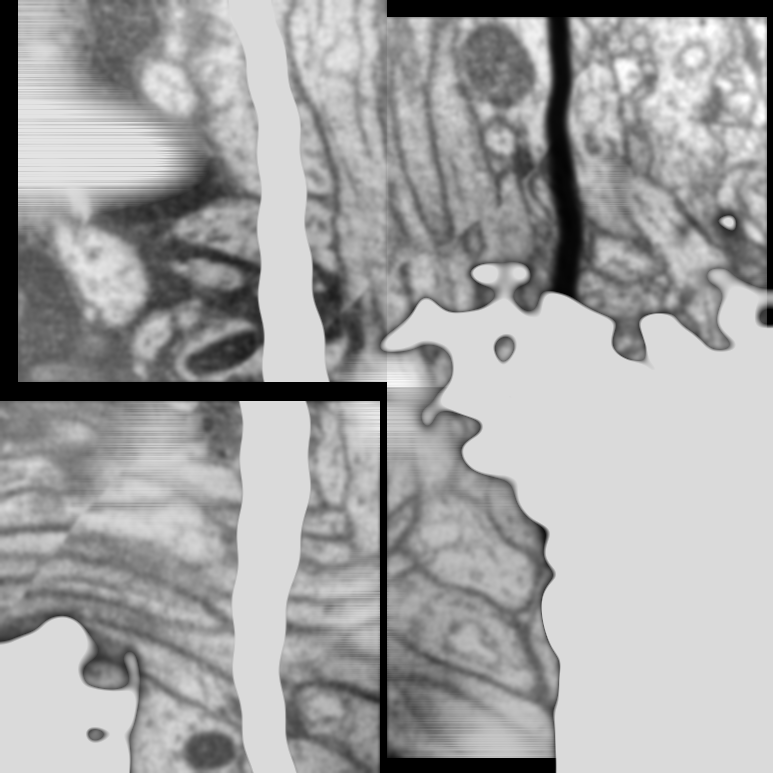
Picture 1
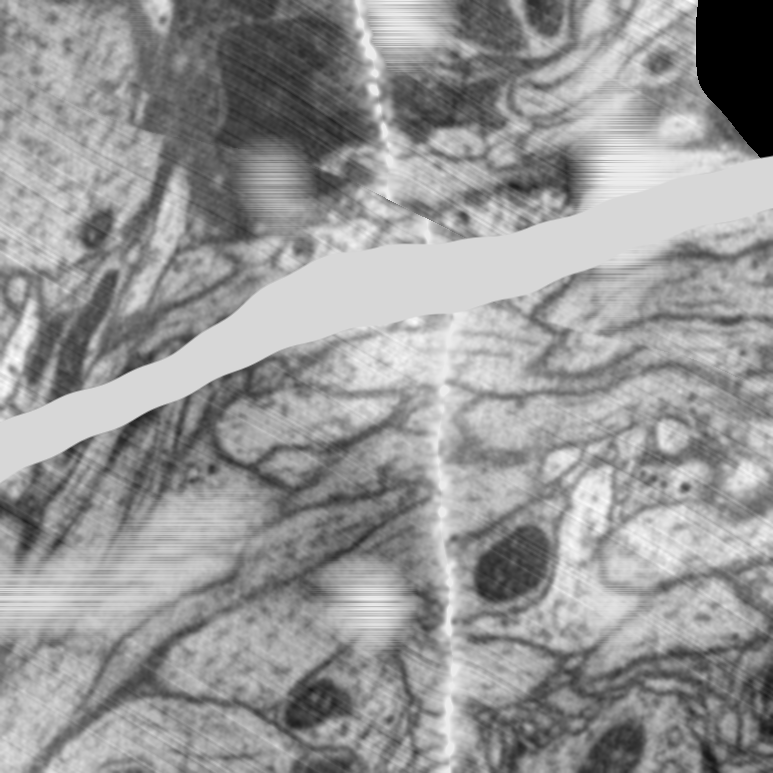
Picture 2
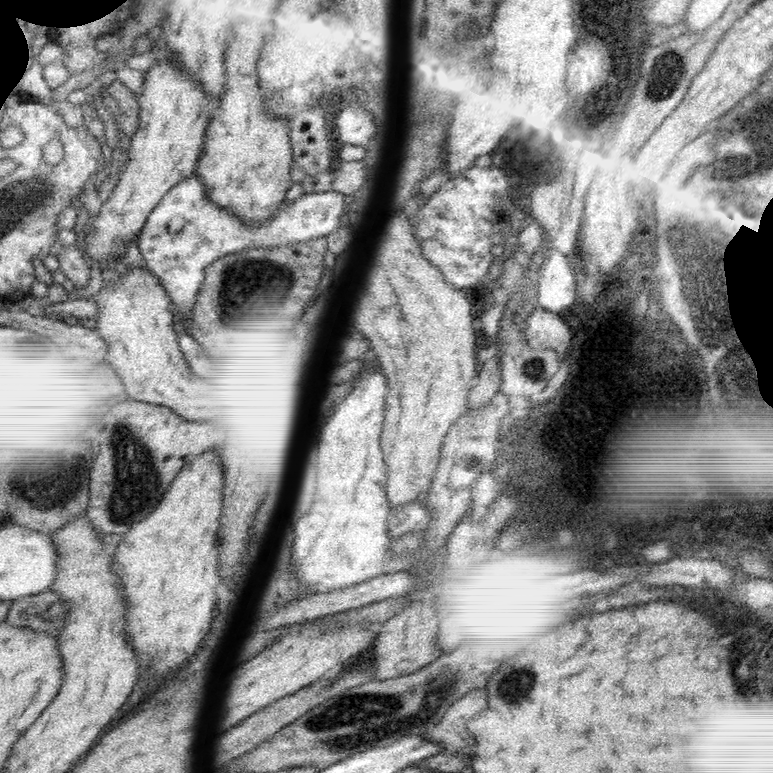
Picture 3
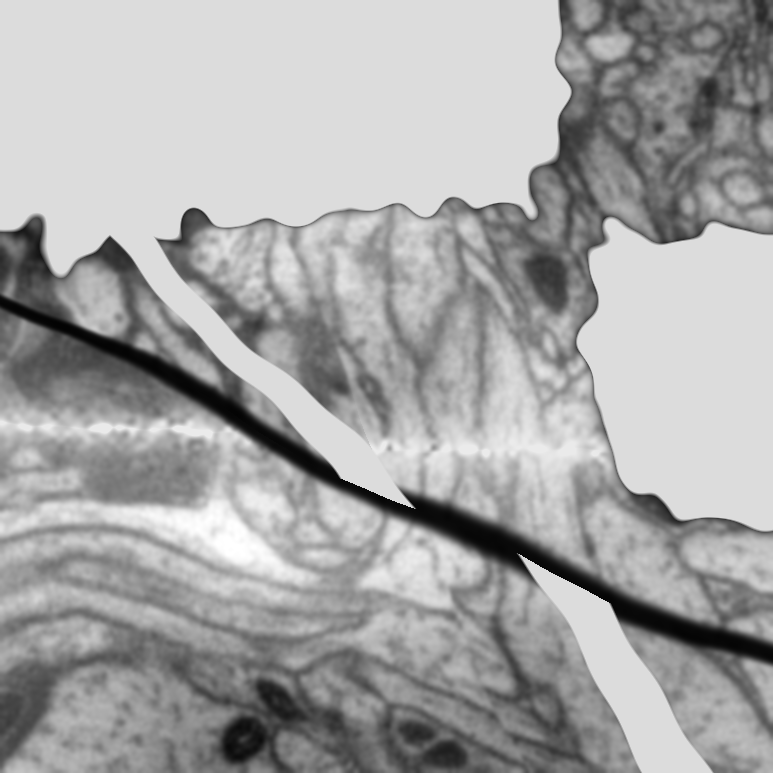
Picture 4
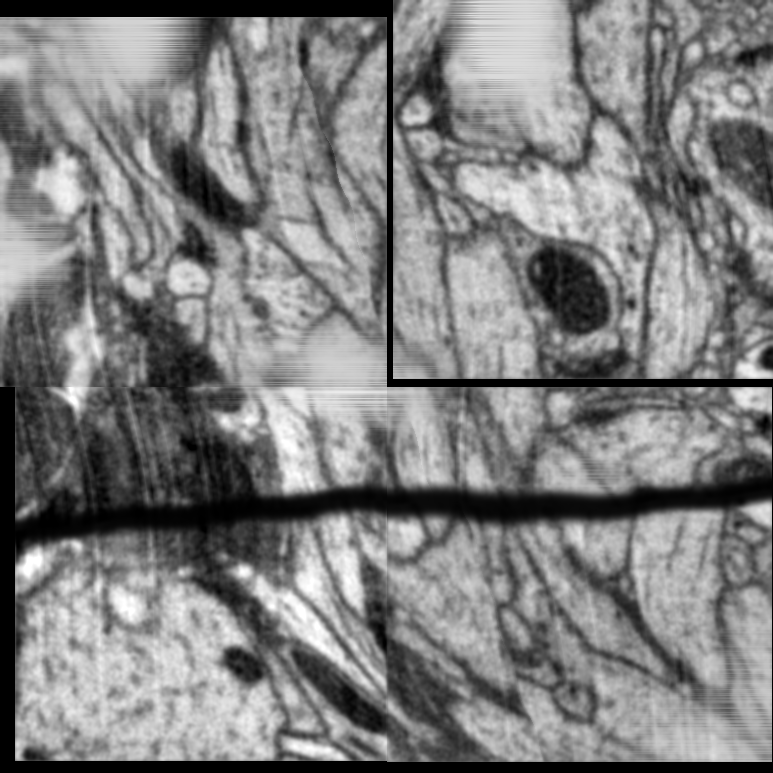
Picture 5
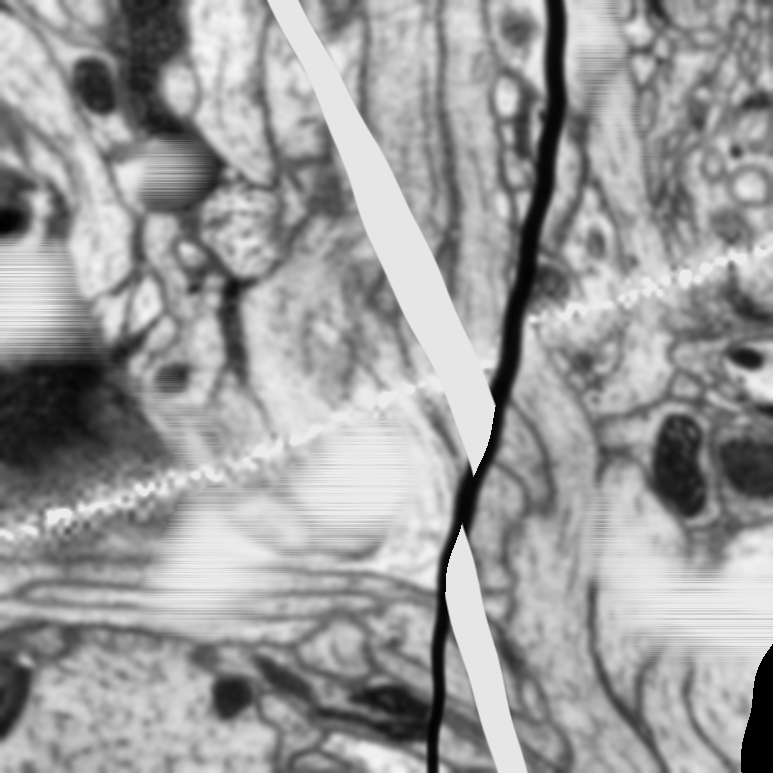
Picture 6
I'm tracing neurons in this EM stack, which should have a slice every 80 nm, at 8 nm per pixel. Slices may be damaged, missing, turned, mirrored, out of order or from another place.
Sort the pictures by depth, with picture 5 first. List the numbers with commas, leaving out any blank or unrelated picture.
5, 2, 3, 6, 4, 1

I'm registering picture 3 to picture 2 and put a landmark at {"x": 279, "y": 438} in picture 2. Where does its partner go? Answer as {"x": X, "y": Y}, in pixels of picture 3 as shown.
{"x": 327, "y": 507}

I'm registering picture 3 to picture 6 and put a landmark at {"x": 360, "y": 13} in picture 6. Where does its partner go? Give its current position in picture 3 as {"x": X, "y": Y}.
{"x": 424, "y": 20}

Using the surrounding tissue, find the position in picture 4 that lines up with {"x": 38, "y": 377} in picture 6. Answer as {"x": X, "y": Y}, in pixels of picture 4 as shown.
{"x": 72, "y": 367}

